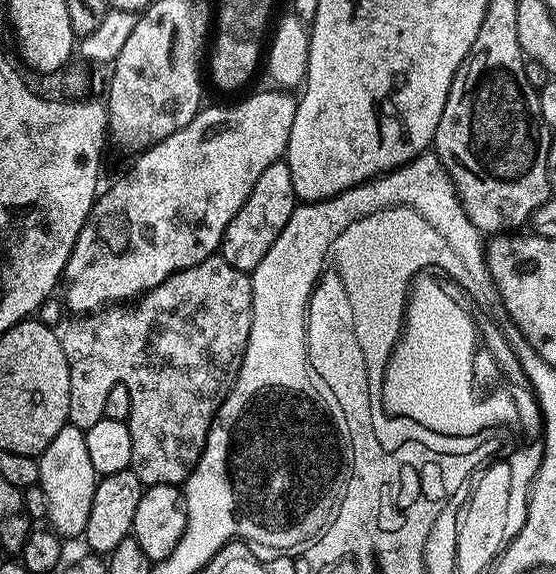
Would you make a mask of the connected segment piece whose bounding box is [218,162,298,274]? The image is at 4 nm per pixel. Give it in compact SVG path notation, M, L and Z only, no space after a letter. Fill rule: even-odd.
M277 162L266 166L258 182L254 182L254 190L250 190L246 202L226 226L224 240L218 249L219 255L239 272L251 274L261 262L263 255L270 250L271 244L279 238L280 231L286 226L286 222L290 221L297 205L294 182L287 163Z

